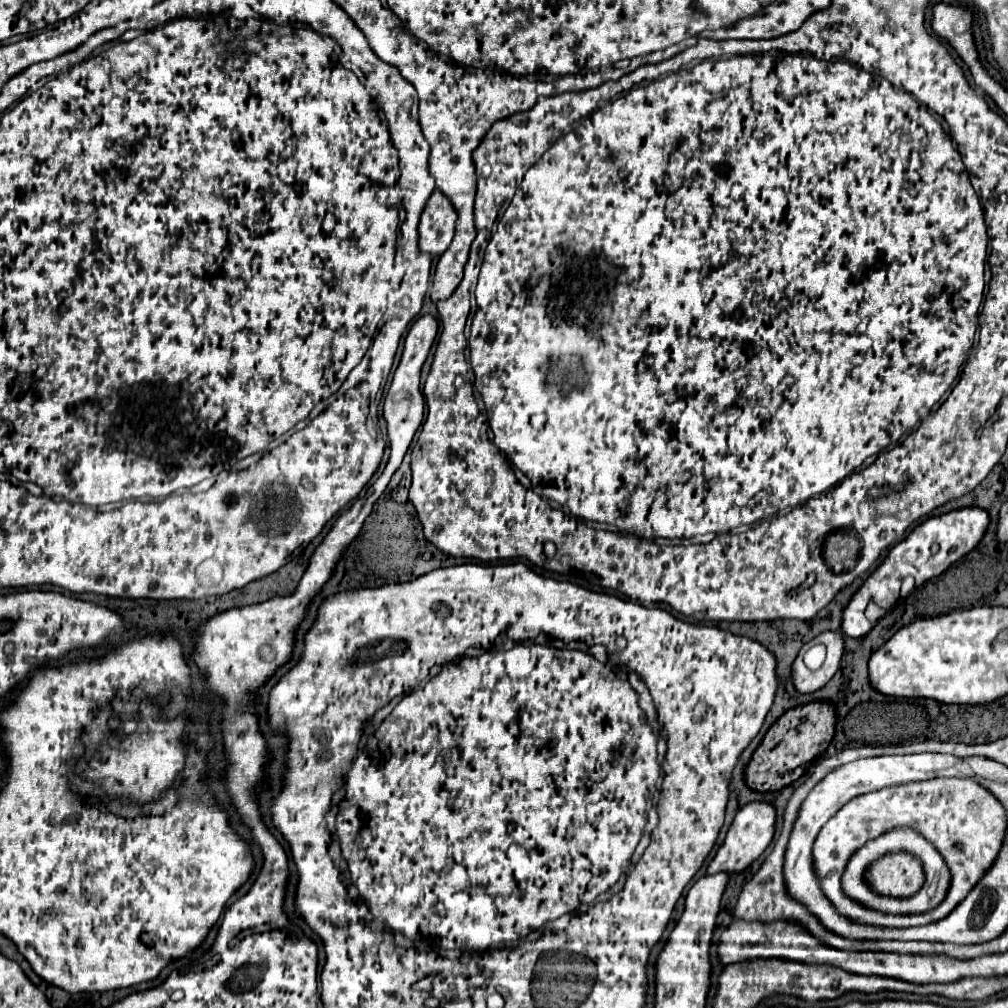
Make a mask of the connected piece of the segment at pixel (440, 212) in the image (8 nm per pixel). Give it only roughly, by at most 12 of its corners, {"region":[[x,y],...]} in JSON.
{"region":[[436,189],[420,217],[420,249],[442,255],[458,217]]}

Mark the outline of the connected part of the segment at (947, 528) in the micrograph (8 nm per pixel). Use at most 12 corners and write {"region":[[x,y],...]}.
{"region":[[978,507],[930,517],[894,545],[842,611],[864,637],[868,603],[888,611],[970,553],[988,529]]}

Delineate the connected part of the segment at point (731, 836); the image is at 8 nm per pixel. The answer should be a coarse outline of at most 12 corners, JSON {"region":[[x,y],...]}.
{"region":[[748,803],[706,875],[742,873],[770,845],[776,811]]}

